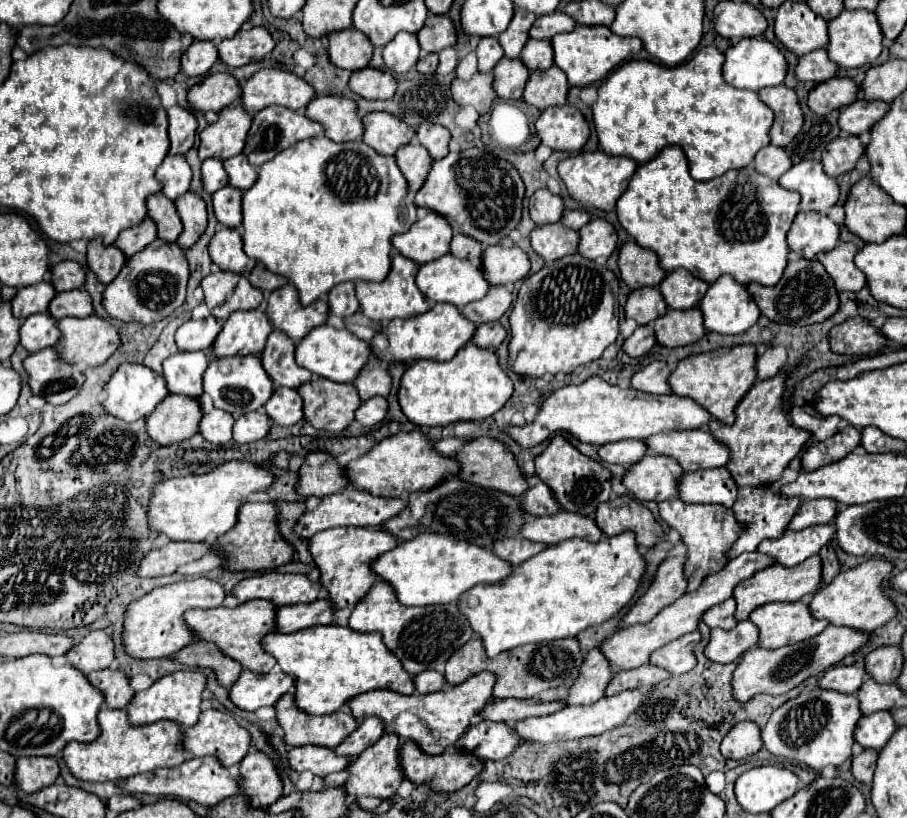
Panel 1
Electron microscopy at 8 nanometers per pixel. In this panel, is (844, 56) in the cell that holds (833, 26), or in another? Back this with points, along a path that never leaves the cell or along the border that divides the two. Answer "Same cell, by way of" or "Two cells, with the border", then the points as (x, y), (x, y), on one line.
Same cell, by way of (840, 53)

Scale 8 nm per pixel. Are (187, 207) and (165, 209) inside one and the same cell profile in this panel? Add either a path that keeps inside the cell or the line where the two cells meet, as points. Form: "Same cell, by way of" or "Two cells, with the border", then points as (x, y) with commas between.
Two cells, with the border (175, 200), (175, 204), (180, 219), (182, 220), (184, 226), (184, 230), (182, 231), (182, 234), (178, 237), (177, 242)

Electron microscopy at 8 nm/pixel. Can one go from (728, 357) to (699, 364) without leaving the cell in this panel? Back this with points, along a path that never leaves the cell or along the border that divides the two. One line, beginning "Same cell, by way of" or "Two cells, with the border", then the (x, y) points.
Same cell, by way of (711, 367)

